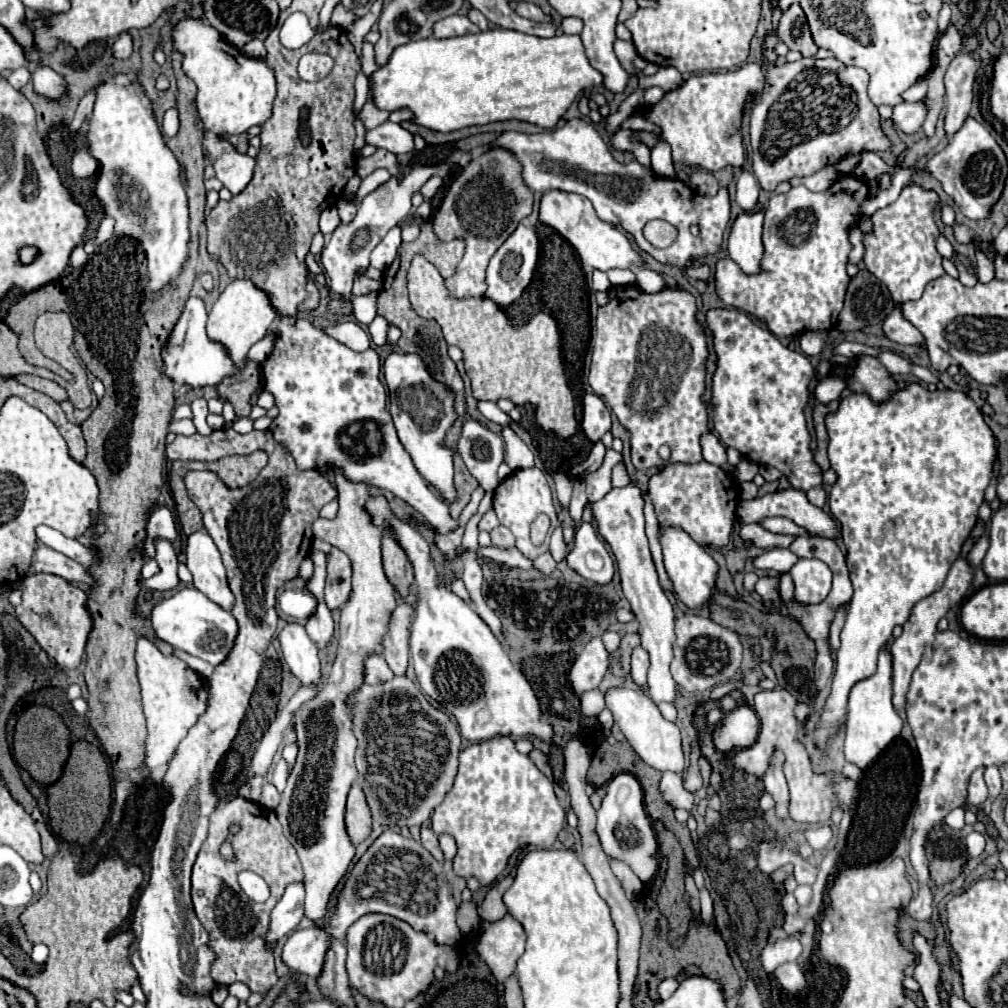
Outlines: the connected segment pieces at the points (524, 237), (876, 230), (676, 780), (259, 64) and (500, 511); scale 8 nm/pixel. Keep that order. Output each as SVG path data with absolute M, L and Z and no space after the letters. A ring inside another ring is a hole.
M519 224L515 228L515 232L505 240L505 244L501 244L501 248L489 260L485 296L489 300L493 300L499 308L505 308L513 300L517 300L523 294L523 290L527 288L527 284L531 282L531 278L533 278L533 270L537 266L537 256L539 256L539 240L537 240L535 230Z
M917 184L905 186L893 204L871 216L873 230L863 236L865 268L887 284L897 304L917 300L931 280L945 274L941 256L935 250L935 240L939 238L939 228L933 218L935 206L939 206L939 194L935 190Z
M663 772L661 794L669 804L677 804L679 808L685 808L687 812L691 812L695 806L695 796L689 790L685 790L683 780L675 772Z
M179 20L171 24L173 50L181 52L183 72L197 84L197 112L213 134L243 134L255 124L265 124L271 116L275 98L275 78L265 60L245 56L227 44L221 34L205 20Z
M521 468L521 470L513 470L497 488L495 488L495 498L493 498L493 508L497 512L497 518L503 526L507 526L515 540L517 540L517 548L531 560L535 560L537 556L541 556L547 548L549 548L549 536L551 532L561 524L557 518L557 510L553 504L553 496L551 496L551 488L547 484L547 478L543 476L543 472L539 468ZM539 514L547 514L551 518L551 528L549 534L545 538L545 542L541 546L535 546L529 540L529 524L539 516Z

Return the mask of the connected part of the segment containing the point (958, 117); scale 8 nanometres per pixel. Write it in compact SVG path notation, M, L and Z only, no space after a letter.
M957 54L945 72L945 132L949 136L953 136L969 116L975 72L983 68L983 64L985 60L979 64L969 54Z

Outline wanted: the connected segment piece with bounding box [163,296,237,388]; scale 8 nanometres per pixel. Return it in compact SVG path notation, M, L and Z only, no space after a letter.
M191 296L185 304L185 310L175 324L169 344L163 348L163 360L165 360L165 374L173 378L177 384L189 384L191 388L205 388L215 386L223 378L233 376L237 370L233 362L227 356L227 350L221 344L213 344L205 334L205 322L207 322L207 310L205 302L197 296Z

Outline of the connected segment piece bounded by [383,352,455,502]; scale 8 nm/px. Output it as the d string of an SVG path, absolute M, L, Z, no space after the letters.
M391 352L383 362L383 374L389 388L389 412L393 416L393 424L401 444L409 452L419 474L437 490L441 490L441 496L451 502L455 498L453 454L451 450L443 448L443 438L447 428L455 420L453 394L443 384L433 382L423 366L423 360L417 354Z

